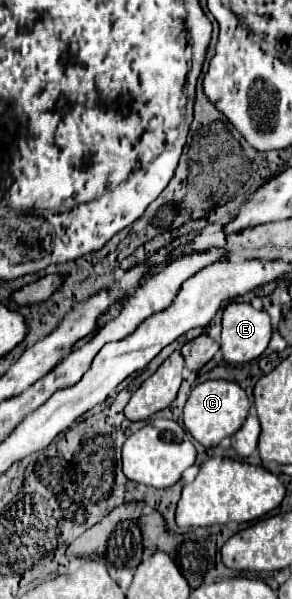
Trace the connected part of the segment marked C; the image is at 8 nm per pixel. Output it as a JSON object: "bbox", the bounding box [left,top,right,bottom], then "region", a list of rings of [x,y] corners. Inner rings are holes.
{"bbox":[183,381,251,447],"region":[[[205,381],[191,391],[183,409],[183,423],[195,441],[199,441],[203,447],[215,447],[225,437],[231,437],[243,425],[249,407],[251,403],[249,403],[247,393],[237,383]]]}

